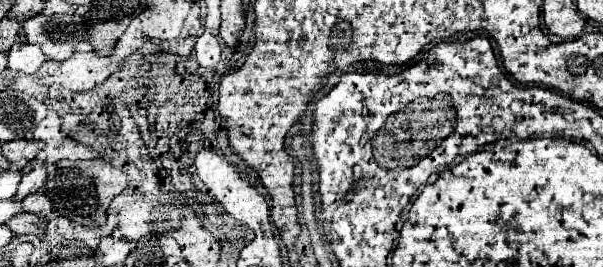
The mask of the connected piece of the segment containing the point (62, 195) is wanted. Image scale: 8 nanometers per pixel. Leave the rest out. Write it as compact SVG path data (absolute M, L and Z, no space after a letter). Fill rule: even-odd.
M103 159L91 161L59 161L49 167L47 179L43 183L43 193L51 199L55 211L79 225L103 225L105 211L115 195L119 195L129 183L123 171L117 171Z

